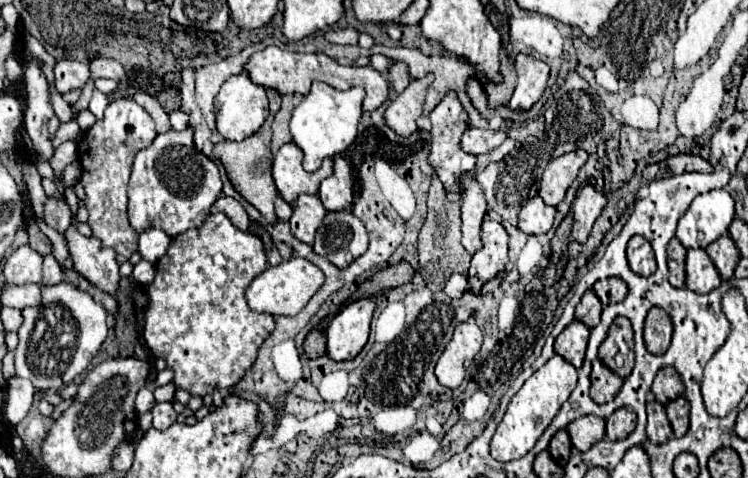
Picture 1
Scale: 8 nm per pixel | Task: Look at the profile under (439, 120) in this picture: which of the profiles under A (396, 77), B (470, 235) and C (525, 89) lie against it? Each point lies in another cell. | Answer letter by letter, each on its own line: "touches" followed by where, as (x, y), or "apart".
A: apart
B: touches (460, 180)
C: apart

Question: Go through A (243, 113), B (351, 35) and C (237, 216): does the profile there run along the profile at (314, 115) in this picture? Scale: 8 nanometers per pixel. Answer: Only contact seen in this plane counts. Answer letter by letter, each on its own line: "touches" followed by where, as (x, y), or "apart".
A: apart
B: apart
C: apart

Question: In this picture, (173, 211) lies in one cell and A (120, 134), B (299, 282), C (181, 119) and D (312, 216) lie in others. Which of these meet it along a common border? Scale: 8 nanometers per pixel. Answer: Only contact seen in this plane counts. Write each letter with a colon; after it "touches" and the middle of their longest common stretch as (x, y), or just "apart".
A: touches (128, 183)
B: apart
C: touches (179, 130)
D: apart

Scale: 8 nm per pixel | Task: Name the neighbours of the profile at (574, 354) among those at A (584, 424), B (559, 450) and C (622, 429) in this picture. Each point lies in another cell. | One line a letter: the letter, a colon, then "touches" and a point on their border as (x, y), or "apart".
A: apart
B: apart
C: apart

